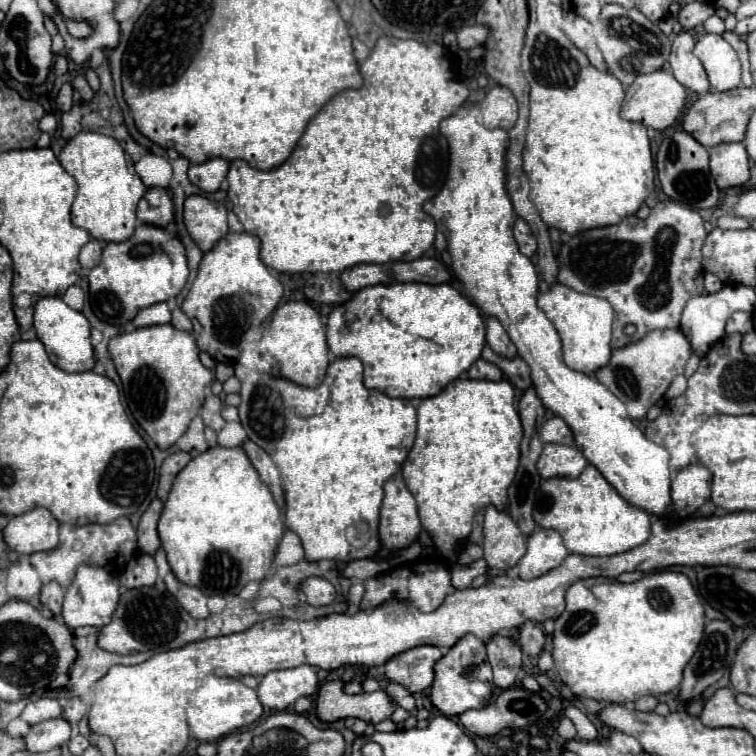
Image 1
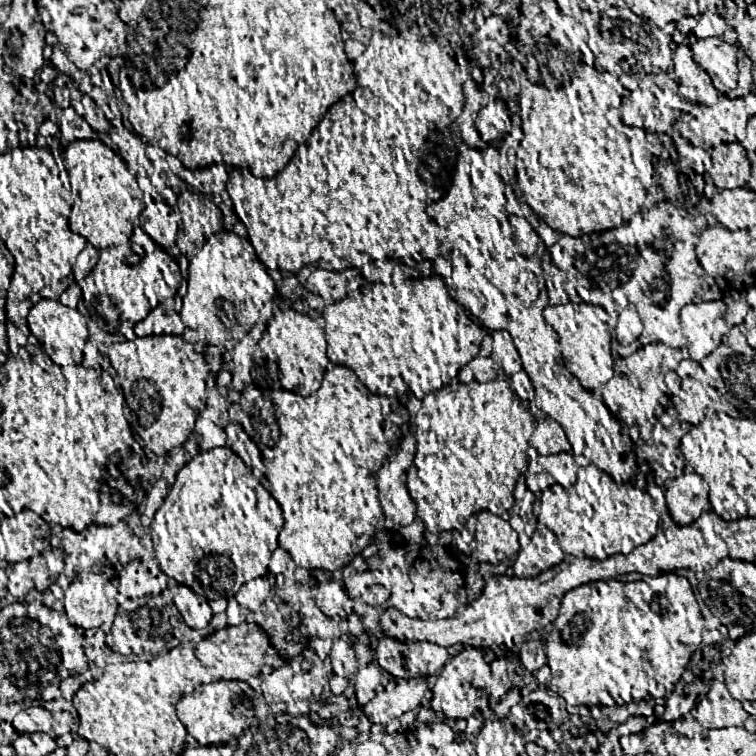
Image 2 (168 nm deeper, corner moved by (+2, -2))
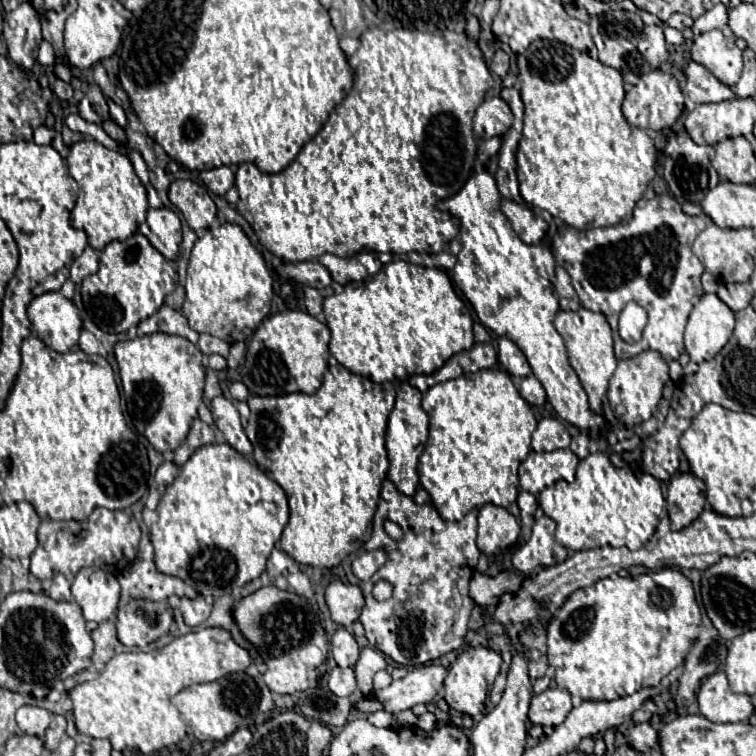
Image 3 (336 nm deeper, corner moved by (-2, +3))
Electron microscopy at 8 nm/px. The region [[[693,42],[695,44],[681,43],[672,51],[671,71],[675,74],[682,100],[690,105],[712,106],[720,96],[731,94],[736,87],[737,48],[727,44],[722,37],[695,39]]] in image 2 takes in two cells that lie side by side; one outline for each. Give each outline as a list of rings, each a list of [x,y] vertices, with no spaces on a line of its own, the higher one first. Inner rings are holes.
[[[722,37],[693,40],[689,44],[692,58],[710,78],[711,85],[720,96],[731,94],[736,87],[737,48]]]
[[[681,43],[672,51],[671,71],[675,74],[682,100],[690,105],[716,104],[720,94],[711,85],[707,72],[694,62],[689,44]]]

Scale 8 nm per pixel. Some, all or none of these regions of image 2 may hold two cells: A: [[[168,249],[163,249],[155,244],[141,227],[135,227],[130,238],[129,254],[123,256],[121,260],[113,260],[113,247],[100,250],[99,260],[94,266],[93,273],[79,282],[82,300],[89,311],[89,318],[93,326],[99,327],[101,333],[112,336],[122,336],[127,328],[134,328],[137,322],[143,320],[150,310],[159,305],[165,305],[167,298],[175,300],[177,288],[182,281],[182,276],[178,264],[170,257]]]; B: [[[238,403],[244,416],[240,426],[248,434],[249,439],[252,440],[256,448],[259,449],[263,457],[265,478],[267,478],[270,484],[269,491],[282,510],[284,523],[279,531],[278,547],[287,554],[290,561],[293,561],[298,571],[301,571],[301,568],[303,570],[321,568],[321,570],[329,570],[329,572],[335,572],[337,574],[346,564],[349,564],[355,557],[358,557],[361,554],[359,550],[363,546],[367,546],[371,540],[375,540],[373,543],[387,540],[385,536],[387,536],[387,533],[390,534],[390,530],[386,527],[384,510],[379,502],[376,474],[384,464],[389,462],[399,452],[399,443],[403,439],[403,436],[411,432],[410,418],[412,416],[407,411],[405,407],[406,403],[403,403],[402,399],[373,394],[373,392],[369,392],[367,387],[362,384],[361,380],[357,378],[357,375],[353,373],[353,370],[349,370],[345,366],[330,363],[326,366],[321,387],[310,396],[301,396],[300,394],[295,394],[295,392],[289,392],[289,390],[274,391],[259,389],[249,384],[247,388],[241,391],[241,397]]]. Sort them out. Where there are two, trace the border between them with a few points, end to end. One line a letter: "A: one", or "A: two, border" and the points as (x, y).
A: one
B: one

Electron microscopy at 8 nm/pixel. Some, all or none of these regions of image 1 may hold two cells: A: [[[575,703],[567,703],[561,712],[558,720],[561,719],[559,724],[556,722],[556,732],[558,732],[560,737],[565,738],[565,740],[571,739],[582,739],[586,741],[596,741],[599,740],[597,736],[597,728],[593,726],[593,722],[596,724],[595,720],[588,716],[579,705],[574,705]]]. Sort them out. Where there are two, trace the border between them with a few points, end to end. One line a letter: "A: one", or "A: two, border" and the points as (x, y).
A: two, border (561, 716), (565, 716), (572, 723), (577, 737)

